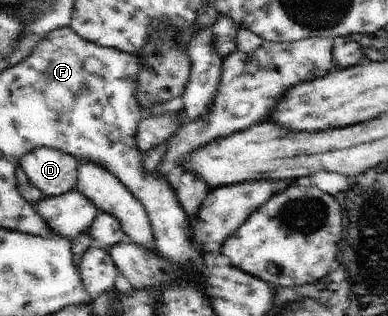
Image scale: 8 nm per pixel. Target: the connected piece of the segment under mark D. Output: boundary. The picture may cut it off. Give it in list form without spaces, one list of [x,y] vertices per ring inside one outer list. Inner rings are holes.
[[[38,147],[17,160],[30,184],[42,192],[44,197],[62,196],[78,184],[80,161],[61,150]]]

